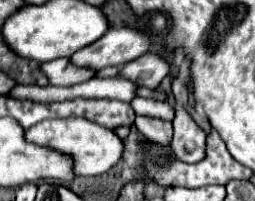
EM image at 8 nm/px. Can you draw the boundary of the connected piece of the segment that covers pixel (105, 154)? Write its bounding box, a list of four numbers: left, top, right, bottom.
[26,117,122,177]

